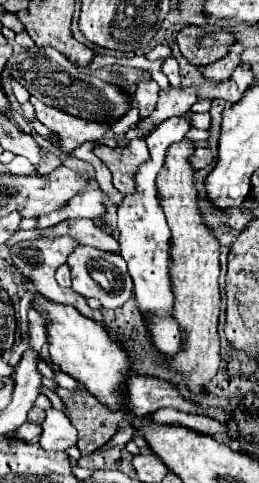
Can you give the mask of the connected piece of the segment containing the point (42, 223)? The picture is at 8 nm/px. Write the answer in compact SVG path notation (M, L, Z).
M86 191L76 195L68 205L49 213L42 215L38 219L37 229L45 229L57 225L58 223L70 218L92 219L92 221L100 221L100 227L104 231L110 233L110 227L104 223L104 193L102 191Z

